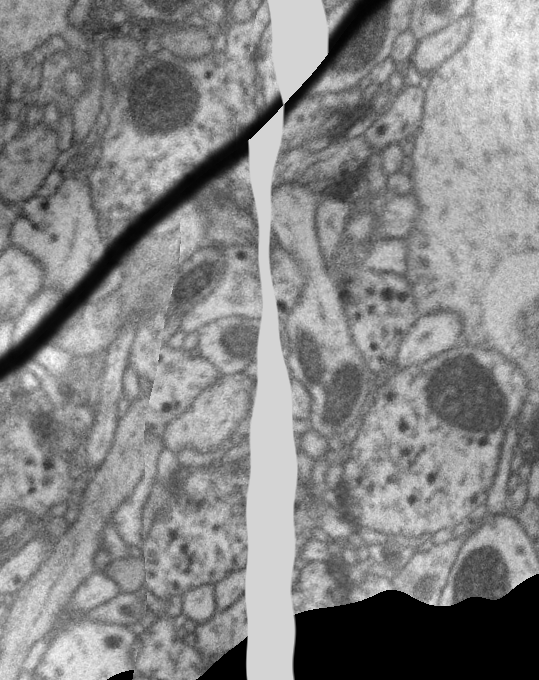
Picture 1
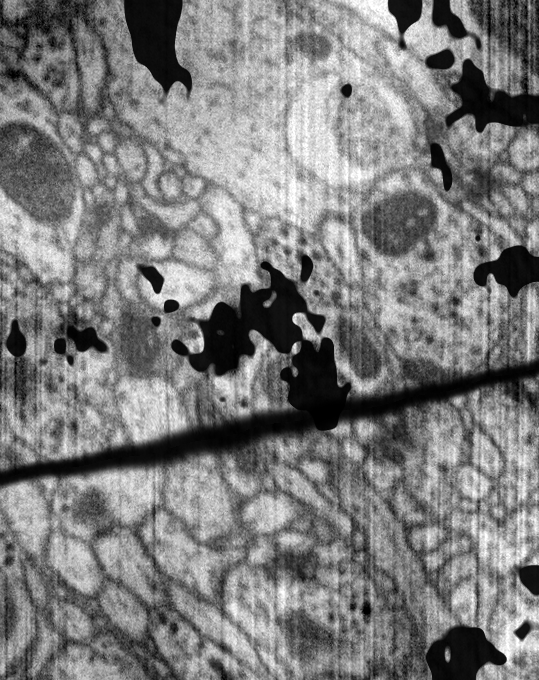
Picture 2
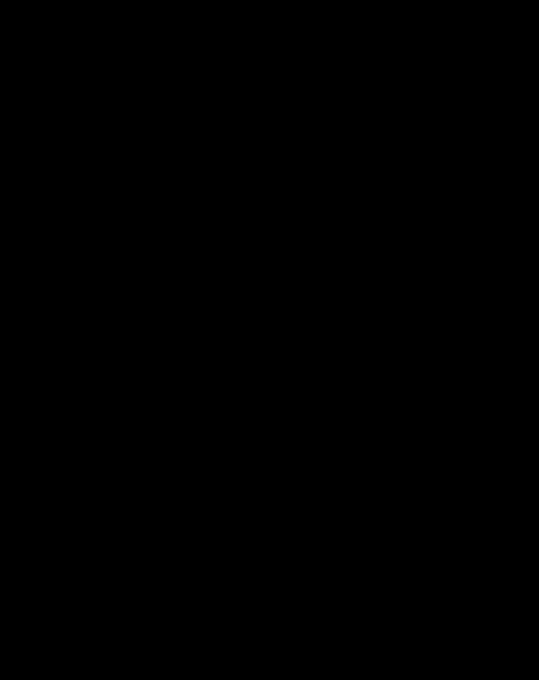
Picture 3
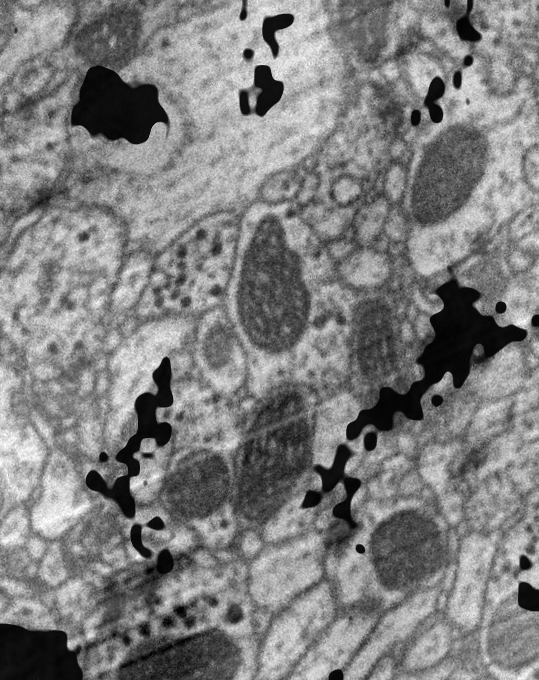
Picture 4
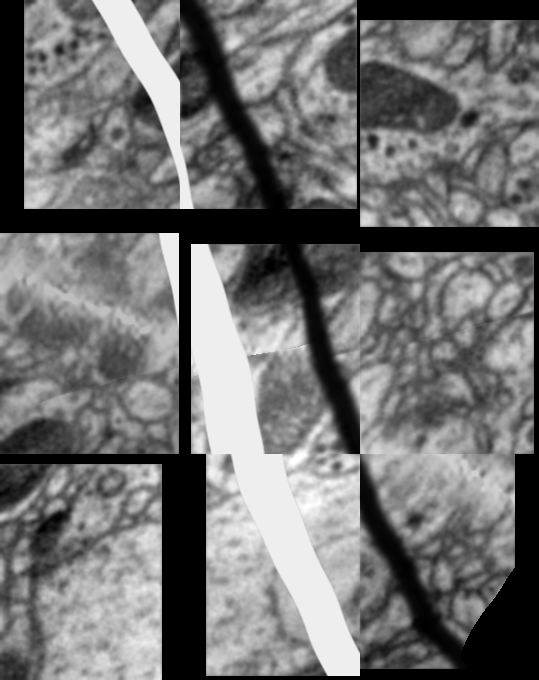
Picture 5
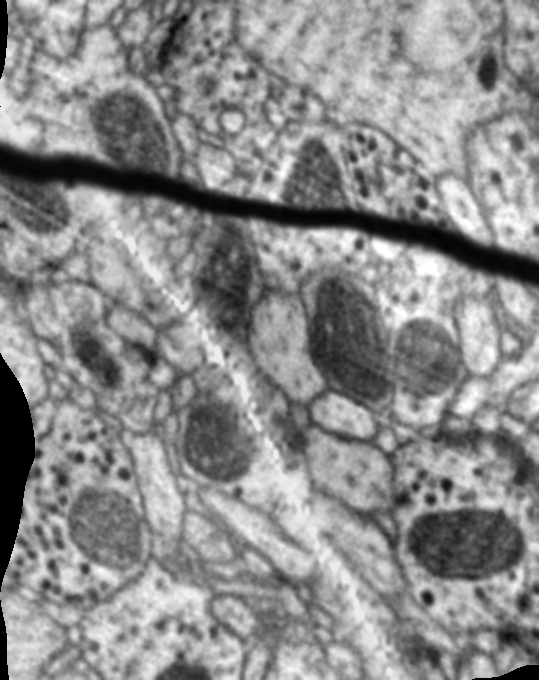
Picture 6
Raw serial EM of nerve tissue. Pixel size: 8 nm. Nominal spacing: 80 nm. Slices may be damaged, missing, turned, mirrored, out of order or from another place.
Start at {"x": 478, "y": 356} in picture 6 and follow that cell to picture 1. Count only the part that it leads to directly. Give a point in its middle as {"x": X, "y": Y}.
{"x": 214, "y": 414}

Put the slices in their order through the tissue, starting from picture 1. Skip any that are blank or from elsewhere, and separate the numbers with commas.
1, 2, 5, 4, 6

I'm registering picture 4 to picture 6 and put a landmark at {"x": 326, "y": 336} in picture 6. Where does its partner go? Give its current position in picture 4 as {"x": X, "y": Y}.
{"x": 294, "y": 448}

